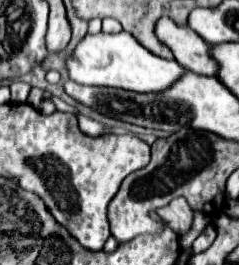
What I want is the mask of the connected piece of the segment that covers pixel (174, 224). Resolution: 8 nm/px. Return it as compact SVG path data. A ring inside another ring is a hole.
M176 197L174 201L170 201L166 207L160 207L158 211L160 219L176 233L176 235L184 235L186 231L190 231L192 221L194 221L194 211L190 209L190 205L186 203L186 199Z

